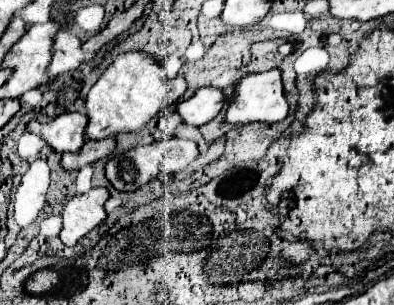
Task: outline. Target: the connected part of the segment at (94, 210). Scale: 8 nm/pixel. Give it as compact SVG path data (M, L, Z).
M97 187L83 195L75 195L63 207L61 211L63 229L59 237L67 247L73 247L83 235L87 235L91 229L95 229L99 223L105 221L107 213L103 205L107 199L109 199L109 191L105 187Z

